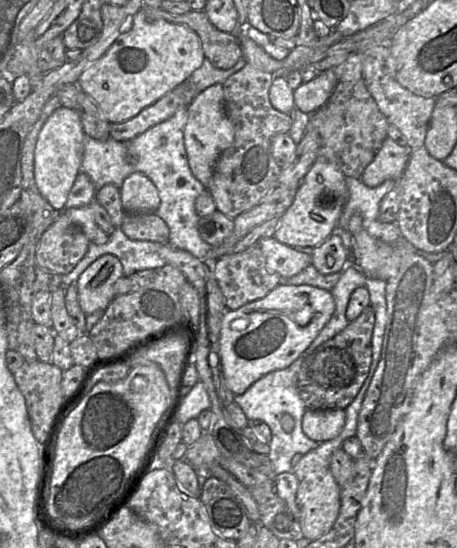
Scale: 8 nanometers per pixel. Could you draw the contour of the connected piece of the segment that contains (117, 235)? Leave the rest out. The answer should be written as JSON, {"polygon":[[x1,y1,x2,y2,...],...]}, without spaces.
{"polygon":[[118,227,109,236,107,243,99,245,90,242,86,254,75,268,70,273,62,276,63,286,76,284,79,276,87,267,105,254,112,254,120,260,124,276,145,269,161,268,167,264,158,254,161,245,162,243,159,242,132,240,126,236,121,227]]}

